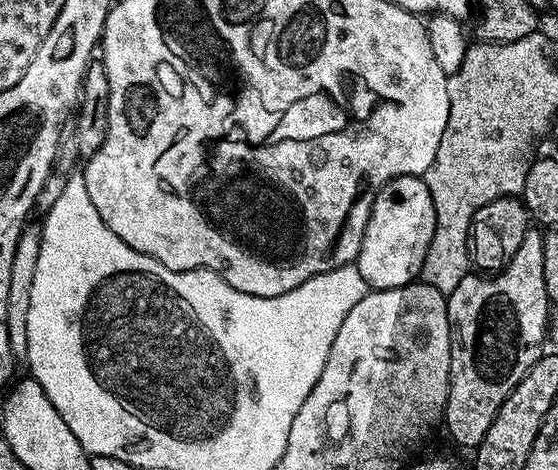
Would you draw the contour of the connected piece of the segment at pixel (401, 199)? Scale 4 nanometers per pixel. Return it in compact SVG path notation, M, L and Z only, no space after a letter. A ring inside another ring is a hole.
M420 175L397 176L377 192L361 240L357 265L371 290L410 286L422 275L425 252L435 231L433 196Z

